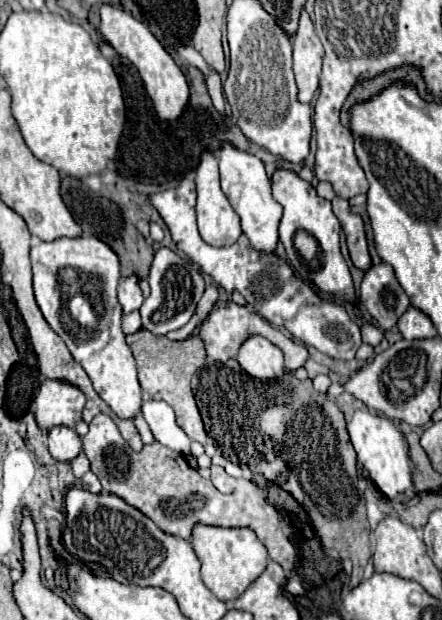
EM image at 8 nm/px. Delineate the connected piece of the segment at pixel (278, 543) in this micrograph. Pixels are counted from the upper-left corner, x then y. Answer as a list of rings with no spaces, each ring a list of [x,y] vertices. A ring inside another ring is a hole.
[[[96,415],[92,419],[90,431],[84,437],[84,455],[88,457],[90,469],[100,479],[104,491],[124,499],[128,505],[142,511],[164,533],[190,541],[192,529],[198,523],[216,527],[250,527],[266,545],[270,559],[280,563],[286,575],[292,575],[296,551],[282,531],[278,511],[270,503],[266,503],[264,491],[256,485],[252,485],[250,491],[222,495],[210,483],[210,479],[200,477],[198,471],[188,467],[184,455],[174,453],[160,443],[144,445],[140,453],[132,451],[132,447],[128,447],[116,423],[108,415]]]

